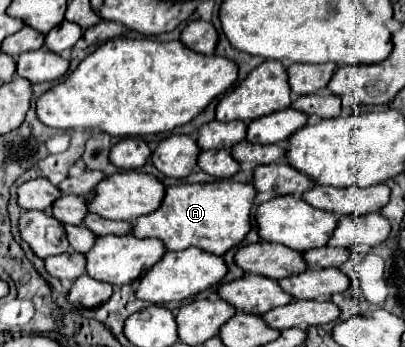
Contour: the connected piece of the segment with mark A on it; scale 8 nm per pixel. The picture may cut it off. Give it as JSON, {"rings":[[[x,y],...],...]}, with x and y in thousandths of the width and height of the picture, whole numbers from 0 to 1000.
{"rings":[[[568,519],[509,530],[444,530],[410,542],[405,576],[390,605],[331,640],[336,686],[390,686],[410,720],[459,720],[484,709],[504,726],[548,738],[573,709],[593,703],[617,663],[617,611],[632,548],[622,530]]]}

